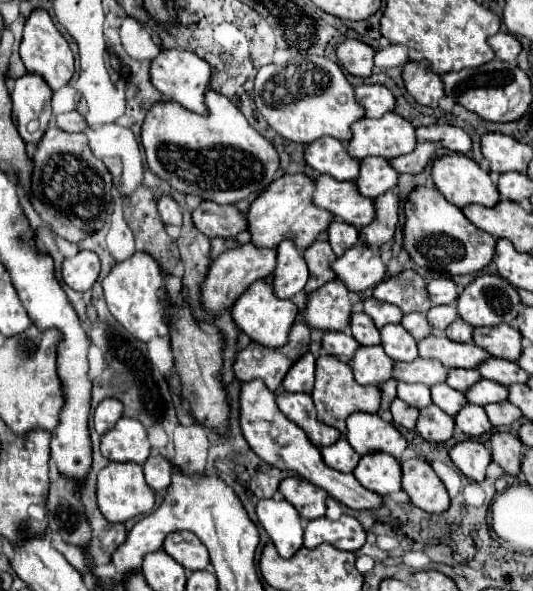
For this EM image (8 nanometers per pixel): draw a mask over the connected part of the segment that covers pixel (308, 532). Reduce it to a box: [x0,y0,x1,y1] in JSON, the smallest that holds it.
[305,515,365,551]

